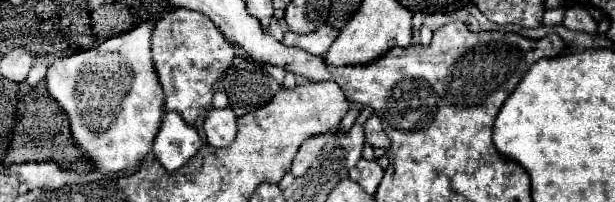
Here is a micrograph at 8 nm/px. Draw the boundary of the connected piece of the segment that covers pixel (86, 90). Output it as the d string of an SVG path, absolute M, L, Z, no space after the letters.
M144 21L136 29L114 35L88 51L76 51L68 59L56 59L48 67L50 95L68 113L78 147L102 173L138 167L160 129L164 95L150 49L154 27L156 21Z

